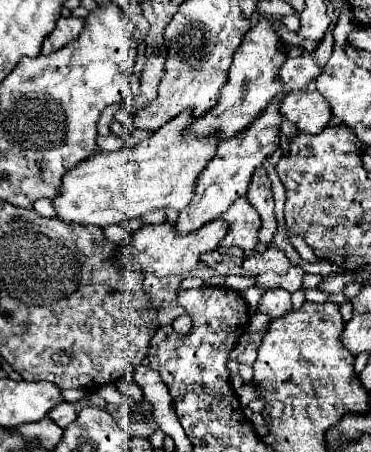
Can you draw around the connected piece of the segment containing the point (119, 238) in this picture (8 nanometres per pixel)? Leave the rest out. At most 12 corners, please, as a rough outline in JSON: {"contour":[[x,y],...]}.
{"contour":[[119,224],[107,226],[105,234],[115,244],[129,240],[129,234]]}

